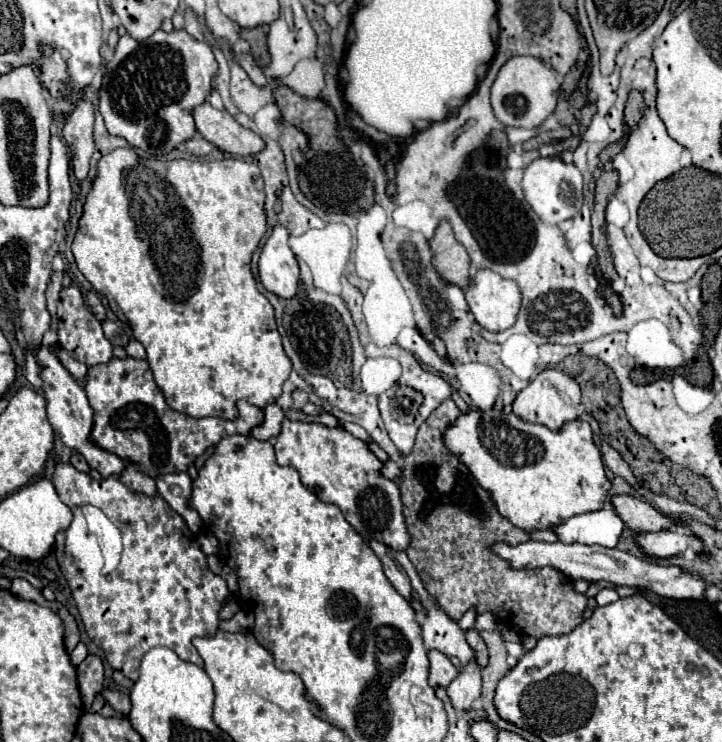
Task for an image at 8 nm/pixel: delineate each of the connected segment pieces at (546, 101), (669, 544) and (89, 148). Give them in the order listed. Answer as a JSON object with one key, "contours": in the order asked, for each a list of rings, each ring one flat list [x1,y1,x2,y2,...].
{"contours":[[[514,56,500,68,500,72,492,84,490,102,492,102,496,118,504,126,538,128,556,108,558,86,560,84,558,84,556,72,550,66,546,66,540,58]],[[672,530,638,534,636,536,636,544,644,550,644,554,656,556,656,558,678,556,688,548,700,554,700,540,696,540,694,536,684,536,684,534,672,532]],[[88,100,80,102,80,108,64,120,64,140,72,154,72,170,76,180,82,182,90,170,90,158,94,154,94,108]]]}

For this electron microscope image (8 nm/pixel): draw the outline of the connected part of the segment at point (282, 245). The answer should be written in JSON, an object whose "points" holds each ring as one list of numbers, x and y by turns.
{"points":[[280,224,262,246,258,276,264,288,280,298,292,298,298,290,298,262,288,246,288,230]]}

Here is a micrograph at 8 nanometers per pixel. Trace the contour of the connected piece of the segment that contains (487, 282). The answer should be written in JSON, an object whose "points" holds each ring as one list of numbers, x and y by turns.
{"points":[[480,270,474,284,466,288,466,302,482,328,502,332,514,326,518,318,520,290,514,280,506,280,492,270]]}

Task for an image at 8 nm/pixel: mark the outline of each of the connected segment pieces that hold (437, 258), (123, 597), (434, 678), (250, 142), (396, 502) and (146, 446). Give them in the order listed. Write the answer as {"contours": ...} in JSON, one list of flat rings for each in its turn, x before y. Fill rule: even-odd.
{"contours":[[[442,220,440,226,436,228,434,238,430,240,430,250,432,250,432,266,448,284,456,284,460,288,468,286,470,282,468,252,464,252,464,248,456,244,452,226,446,220]],[[56,464,54,488,74,514,72,524,56,534,54,554,72,590,86,634,104,650,108,664,136,682,144,654,154,646,168,646,182,660,204,666,192,638,212,638,218,632,218,614,230,590,222,576,210,572,206,554,188,530,186,520,168,508,160,496,134,492,116,476,94,480,72,464],[88,504,98,506,122,534,122,558,110,574,102,574,102,568,86,556,88,552,76,548,80,532,86,530,82,508]],[[428,652,430,658,430,676,428,676,428,684,432,688,438,686,448,686,456,676,458,676,458,668,448,660,448,656,444,656,442,652]],[[210,102,196,106,192,110,192,116,196,130,222,152,248,156,264,150,264,140,256,132,240,126,226,110,212,108]],[[284,418,282,432,274,442,280,466,298,470,300,480,322,502,336,504,352,528,366,540,378,540,392,550,406,550,410,534,404,524,398,484,380,476,382,462,368,450,366,442,354,438,344,428,326,428]],[[112,358,108,364,88,368,88,382,84,388,96,412,92,440,100,448,118,454,122,460,140,464,152,478,160,474,186,472,188,466,206,452,206,448,216,446,222,438,232,434,250,436,250,430,260,426,264,420,264,410,248,404,246,400,238,400,238,426,228,420,196,420,176,412,166,404,164,392,154,384,148,362,136,358]]]}

